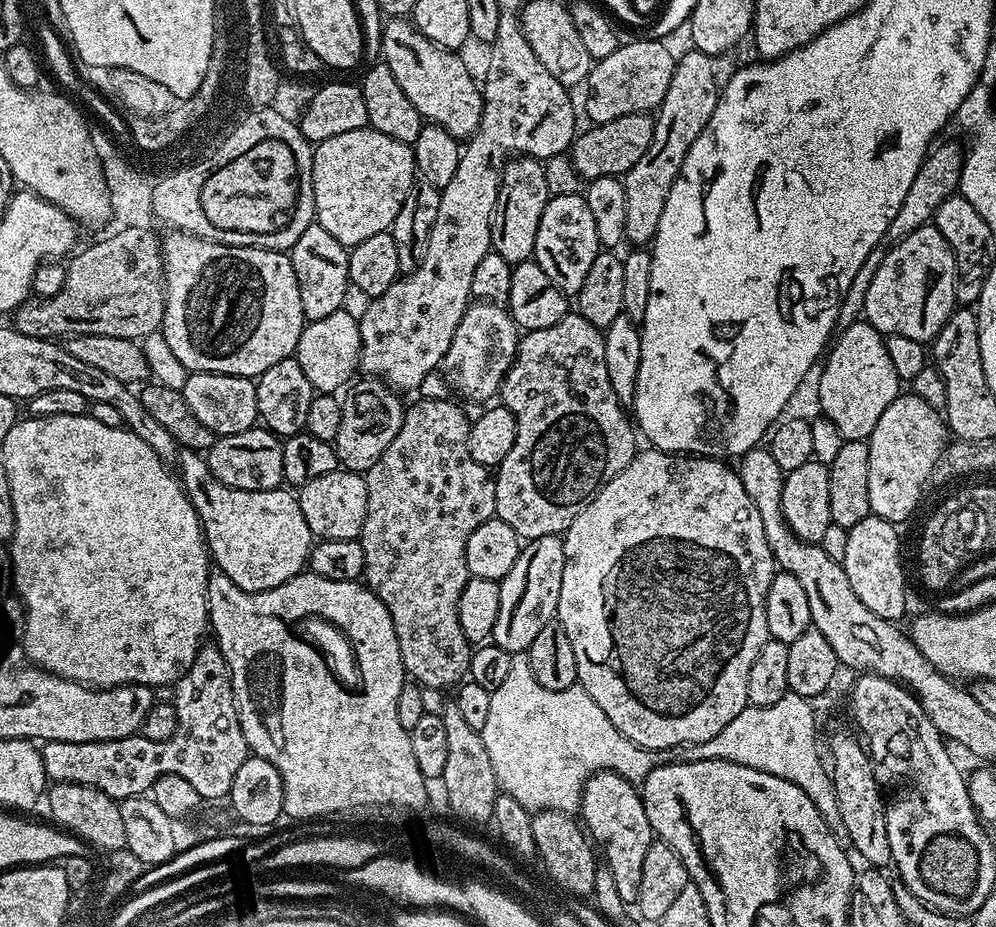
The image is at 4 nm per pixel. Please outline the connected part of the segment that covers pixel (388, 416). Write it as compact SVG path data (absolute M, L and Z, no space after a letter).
M357 379L347 389L348 397L346 395L343 397L342 426L338 426L334 447L340 459L341 469L367 474L374 466L374 462L382 458L386 446L394 442L394 434L398 434L404 421L406 404L396 397L399 396L397 389L385 384L383 380L363 379Z

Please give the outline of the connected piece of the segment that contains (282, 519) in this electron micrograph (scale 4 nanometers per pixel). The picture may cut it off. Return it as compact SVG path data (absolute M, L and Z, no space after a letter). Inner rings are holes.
M181 451L178 456L178 476L184 486L184 492L190 498L194 510L200 519L200 527L204 529L204 542L208 545L211 559L219 571L247 592L270 590L274 586L282 586L282 582L290 582L290 578L299 576L305 571L308 558L312 554L314 537L310 526L306 526L306 517L302 514L302 506L295 495L281 486L274 490L238 490L218 482L214 474L210 474L207 459L201 453Z

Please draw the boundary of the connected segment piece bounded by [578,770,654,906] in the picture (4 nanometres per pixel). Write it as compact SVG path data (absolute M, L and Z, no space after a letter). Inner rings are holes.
M595 772L584 783L578 812L587 835L595 841L602 853L603 863L608 864L610 874L614 874L618 894L622 894L625 905L635 905L638 890L642 886L642 862L654 839L650 818L646 818L644 797L637 785L622 778L617 772Z

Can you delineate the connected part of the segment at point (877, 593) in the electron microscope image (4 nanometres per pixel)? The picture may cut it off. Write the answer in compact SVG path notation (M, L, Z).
M867 516L858 522L858 526L848 529L846 538L846 558L843 560L844 573L850 578L850 586L857 594L859 601L872 610L878 618L900 622L908 608L908 588L904 585L904 564L900 561L900 536L897 525L883 520L881 516Z

